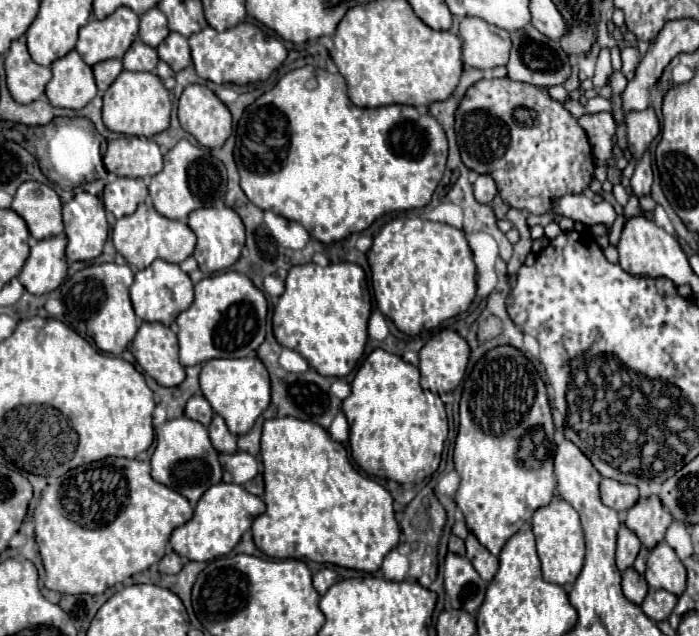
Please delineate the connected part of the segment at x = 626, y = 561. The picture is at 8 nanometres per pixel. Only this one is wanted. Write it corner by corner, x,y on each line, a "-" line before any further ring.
621,526
617,536
617,568
621,574
633,566
639,550
641,550
639,538
635,538
635,534
627,530
627,526

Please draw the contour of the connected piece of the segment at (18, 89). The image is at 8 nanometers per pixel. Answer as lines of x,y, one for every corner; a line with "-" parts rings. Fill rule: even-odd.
25,36
11,44
11,50
5,56
5,74
7,88
15,102
33,102
43,96
47,82
51,80
51,68
39,66
29,56

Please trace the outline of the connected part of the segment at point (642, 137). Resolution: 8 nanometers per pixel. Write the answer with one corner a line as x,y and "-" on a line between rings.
653,108
643,112
631,112
625,116
627,122
627,138
629,138
629,152
635,160
641,160
645,150
651,146
655,136
660,133
660,123

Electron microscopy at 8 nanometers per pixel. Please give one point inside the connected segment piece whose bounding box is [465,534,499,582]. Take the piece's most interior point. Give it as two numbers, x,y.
483,561

